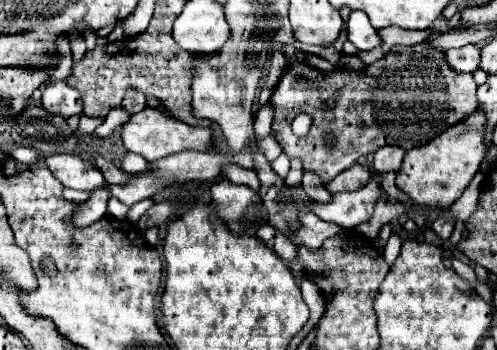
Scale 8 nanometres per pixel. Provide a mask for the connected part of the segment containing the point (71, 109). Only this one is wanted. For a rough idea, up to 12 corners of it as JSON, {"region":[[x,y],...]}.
{"region":[[50,82],[43,90],[44,109],[81,115],[80,94],[66,82]]}

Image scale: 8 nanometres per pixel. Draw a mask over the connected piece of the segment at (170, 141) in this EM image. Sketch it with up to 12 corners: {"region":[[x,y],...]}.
{"region":[[146,106],[122,126],[128,152],[156,162],[208,152],[212,128]]}

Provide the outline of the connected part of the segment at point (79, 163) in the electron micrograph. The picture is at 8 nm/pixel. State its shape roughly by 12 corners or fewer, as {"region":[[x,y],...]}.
{"region":[[78,154],[44,162],[68,188],[88,192],[110,186],[92,162]]}

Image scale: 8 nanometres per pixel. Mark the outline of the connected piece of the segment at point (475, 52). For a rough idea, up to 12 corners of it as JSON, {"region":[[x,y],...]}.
{"region":[[474,44],[446,50],[458,72],[474,72],[480,48]]}

